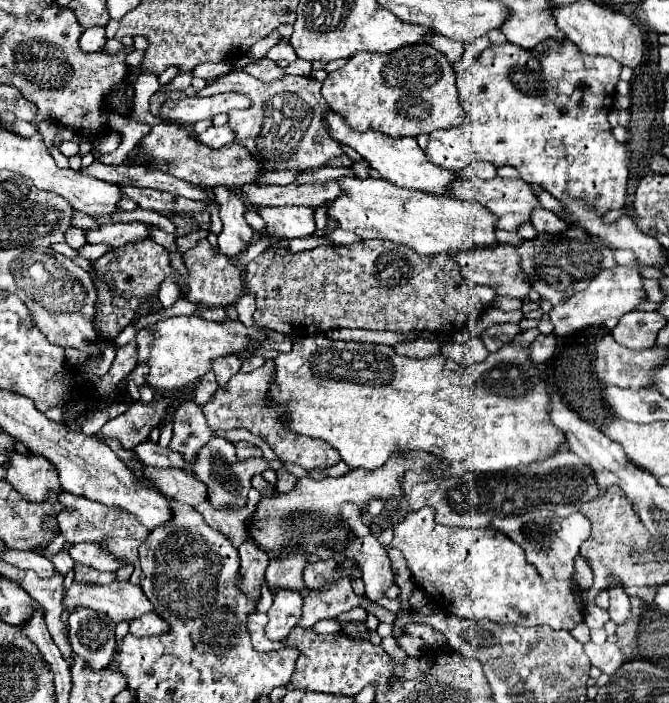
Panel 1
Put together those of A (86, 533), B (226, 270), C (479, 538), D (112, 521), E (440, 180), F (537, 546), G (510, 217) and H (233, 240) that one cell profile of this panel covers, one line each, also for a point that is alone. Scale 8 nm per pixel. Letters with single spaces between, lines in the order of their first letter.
A D
B
C
E
F
G
H

